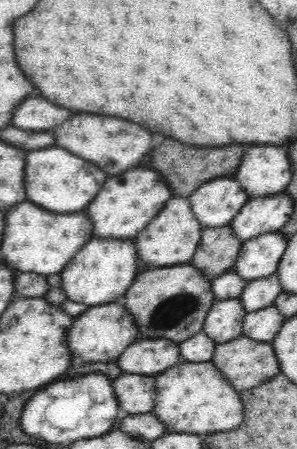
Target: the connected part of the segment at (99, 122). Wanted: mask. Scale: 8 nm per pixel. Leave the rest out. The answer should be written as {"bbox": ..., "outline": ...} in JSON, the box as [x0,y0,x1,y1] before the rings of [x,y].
{"bbox":[51,113,152,177],"outline":[[[80,113],[68,121],[56,124],[51,133],[54,136],[54,145],[86,159],[87,162],[92,162],[107,177],[133,169],[137,163],[140,163],[140,159],[151,150],[152,135],[148,131],[144,131],[136,123],[114,119],[107,115]]]}

